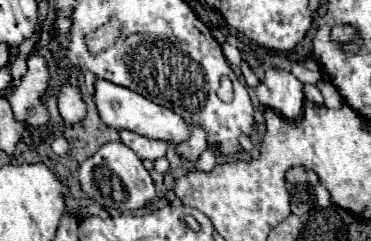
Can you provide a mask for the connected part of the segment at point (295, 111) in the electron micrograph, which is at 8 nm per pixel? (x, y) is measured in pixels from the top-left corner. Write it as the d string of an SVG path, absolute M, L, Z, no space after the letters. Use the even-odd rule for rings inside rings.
M276 67L268 69L264 81L256 87L256 95L264 107L274 109L288 121L294 121L302 115L304 109L302 83L288 71Z

